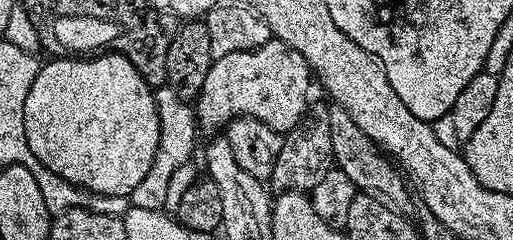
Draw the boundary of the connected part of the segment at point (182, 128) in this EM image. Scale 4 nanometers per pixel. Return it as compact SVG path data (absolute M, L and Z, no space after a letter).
M166 85L155 91L155 104L157 105L157 121L159 122L159 136L157 137L157 151L153 157L153 163L149 165L149 173L133 189L130 195L130 206L137 209L153 209L162 211L168 205L167 194L171 191L171 182L175 174L186 165L195 151L195 118L194 106L188 100L182 99L178 93Z

